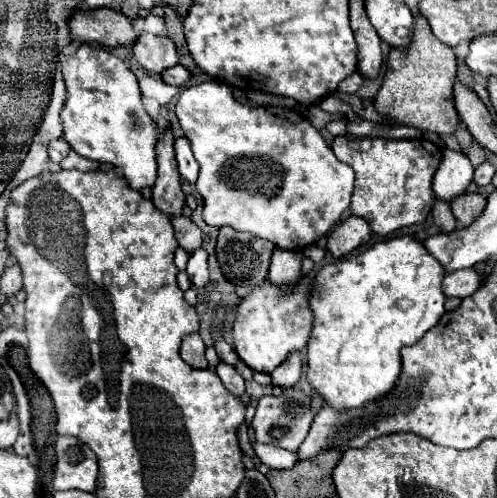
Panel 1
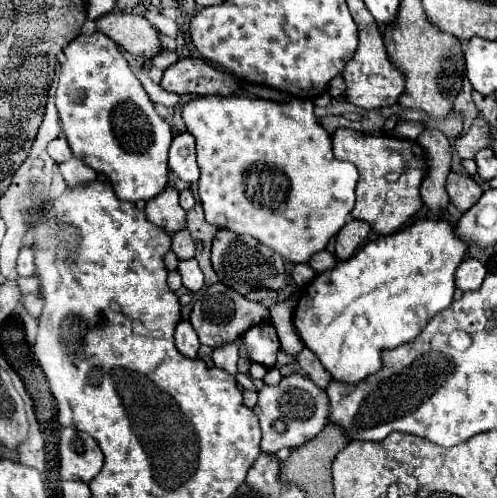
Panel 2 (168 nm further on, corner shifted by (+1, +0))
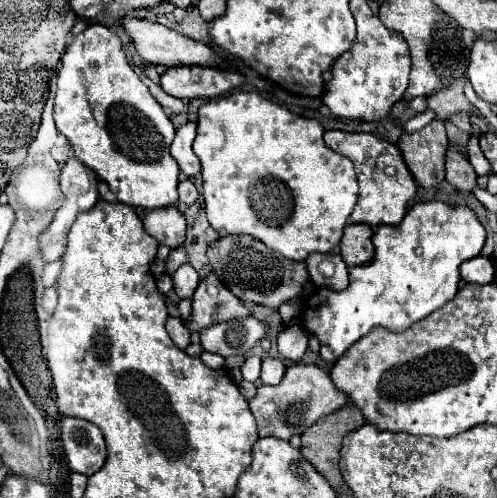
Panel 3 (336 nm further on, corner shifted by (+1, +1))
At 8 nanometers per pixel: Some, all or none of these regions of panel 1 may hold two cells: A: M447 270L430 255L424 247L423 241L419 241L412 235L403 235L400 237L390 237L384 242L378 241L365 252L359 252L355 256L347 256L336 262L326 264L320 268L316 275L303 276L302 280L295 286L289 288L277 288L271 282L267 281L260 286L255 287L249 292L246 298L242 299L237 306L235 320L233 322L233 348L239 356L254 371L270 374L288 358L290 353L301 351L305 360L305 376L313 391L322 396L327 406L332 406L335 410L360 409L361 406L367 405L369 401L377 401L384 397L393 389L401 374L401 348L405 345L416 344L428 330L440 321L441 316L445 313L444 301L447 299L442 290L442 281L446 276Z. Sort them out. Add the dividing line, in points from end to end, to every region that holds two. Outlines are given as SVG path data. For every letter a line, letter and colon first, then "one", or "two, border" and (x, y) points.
A: two, border (311, 277), (307, 294), (307, 303), (312, 315), (311, 328), (303, 352)

